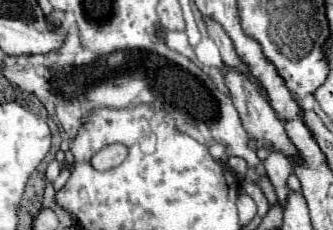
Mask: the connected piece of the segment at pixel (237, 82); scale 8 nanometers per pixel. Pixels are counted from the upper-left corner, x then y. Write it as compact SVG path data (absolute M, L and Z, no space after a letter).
M224 67L224 83L226 87L230 89L230 95L232 95L232 101L242 117L242 123L248 131L248 137L250 137L250 147L256 149L256 147L266 147L266 149L278 149L282 151L286 157L294 155L296 149L294 145L290 143L290 139L286 137L286 131L282 129L282 123L274 117L274 111L270 109L268 101L262 97L260 89L256 87L256 83L250 79L248 73L240 73L240 71L234 71L230 67Z

